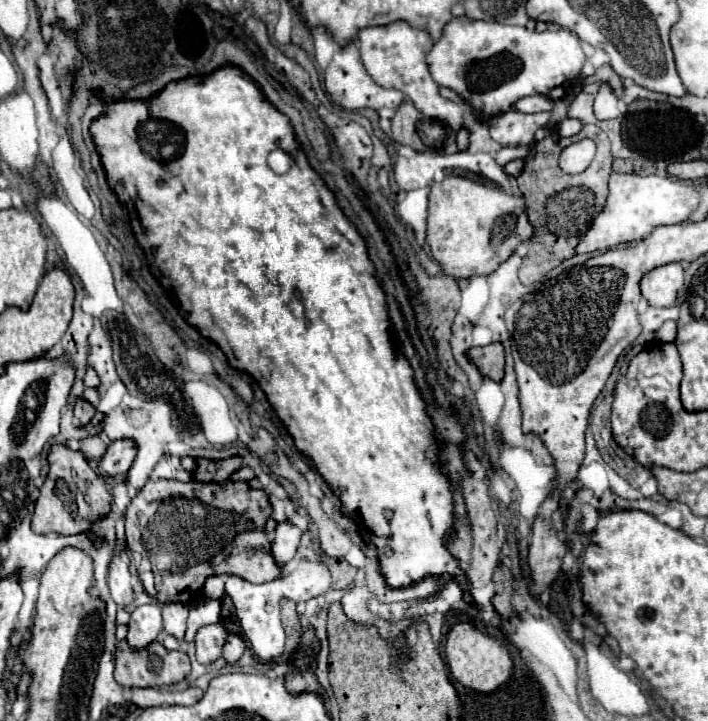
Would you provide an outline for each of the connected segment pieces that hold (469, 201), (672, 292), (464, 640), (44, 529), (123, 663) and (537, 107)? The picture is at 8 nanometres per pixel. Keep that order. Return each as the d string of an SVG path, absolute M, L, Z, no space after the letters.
M445 177L429 189L427 245L447 275L473 277L493 273L519 243L533 237L533 225L527 219L523 197L505 193L503 189L467 177Z
M667 263L651 269L641 279L641 293L653 307L671 307L677 301L677 291L683 287L681 263Z
M459 623L447 633L445 655L447 655L449 671L459 683L463 687L483 691L483 693L495 691L501 683L505 683L509 679L509 673L513 667L513 661L511 661L507 647L501 645L497 639L491 639L485 633L477 631L469 623Z
M61 445L51 447L49 465L51 467L47 479L39 489L39 499L35 501L31 529L41 535L47 535L51 531L59 535L79 535L91 531L93 525L111 509L111 493L107 491L105 479L89 467L83 453Z
M127 641L117 643L115 651L115 681L123 687L159 687L159 685L175 685L183 681L191 671L189 657L183 651L167 651L163 645L153 643L145 647L141 653L133 653Z
M531 95L531 97L523 97L515 101L513 107L515 111L521 111L521 113L539 113L539 111L553 109L553 101L545 95Z

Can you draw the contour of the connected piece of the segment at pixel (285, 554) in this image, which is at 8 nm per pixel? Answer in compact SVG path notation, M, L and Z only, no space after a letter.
M279 523L275 529L275 537L273 537L273 545L271 545L271 553L275 557L275 563L279 567L283 567L285 563L289 563L299 547L299 539L301 539L301 529L297 529L291 523Z

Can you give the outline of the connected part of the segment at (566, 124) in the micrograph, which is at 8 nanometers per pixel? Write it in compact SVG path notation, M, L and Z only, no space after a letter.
M565 119L561 125L559 125L559 133L563 135L563 137L571 137L571 135L577 135L579 131L581 131L581 121L577 121L577 119Z

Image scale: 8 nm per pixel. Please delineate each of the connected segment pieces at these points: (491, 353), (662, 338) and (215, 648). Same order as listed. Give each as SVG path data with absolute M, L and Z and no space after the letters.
M491 343L487 347L473 347L467 351L467 357L479 367L479 371L493 379L493 381L501 381L505 375L505 353L503 353L503 345L501 343Z
M665 321L661 325L661 329L655 333L655 341L669 343L669 341L675 341L675 335L677 335L677 323L675 321Z
M205 625L197 631L195 635L195 645L197 645L197 661L203 665L209 665L221 657L221 649L225 645L227 631L223 625Z

